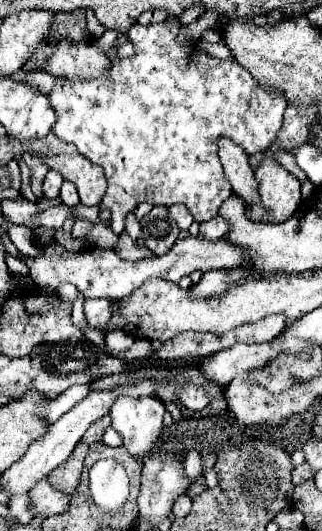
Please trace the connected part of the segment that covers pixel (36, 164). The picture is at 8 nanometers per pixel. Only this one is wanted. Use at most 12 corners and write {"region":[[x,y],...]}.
{"region":[[23,153],[23,161],[31,169],[31,189],[43,197],[41,183],[49,167],[39,157]]}

